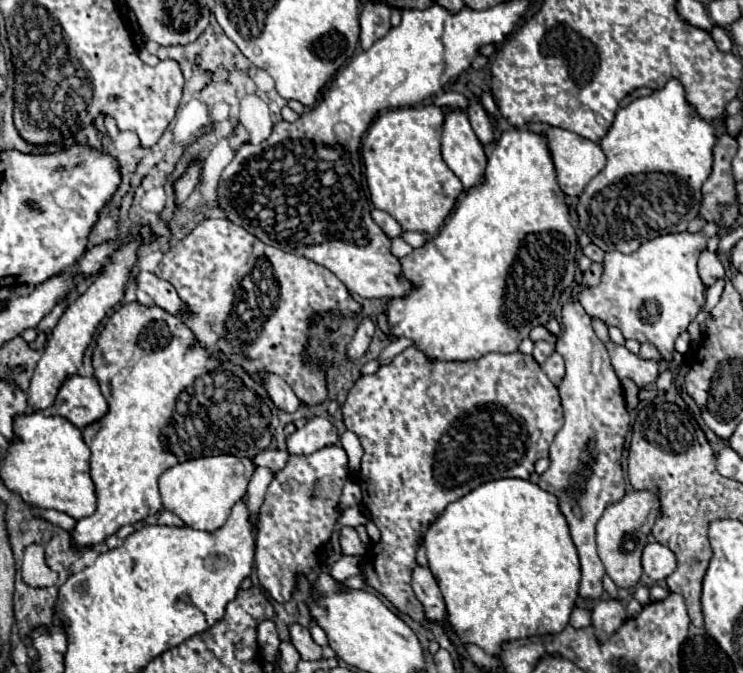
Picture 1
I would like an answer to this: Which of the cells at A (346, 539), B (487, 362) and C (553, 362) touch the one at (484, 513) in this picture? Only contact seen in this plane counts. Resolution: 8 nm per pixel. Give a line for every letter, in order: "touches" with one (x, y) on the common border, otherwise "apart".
A: apart
B: touches (465, 495)
C: apart

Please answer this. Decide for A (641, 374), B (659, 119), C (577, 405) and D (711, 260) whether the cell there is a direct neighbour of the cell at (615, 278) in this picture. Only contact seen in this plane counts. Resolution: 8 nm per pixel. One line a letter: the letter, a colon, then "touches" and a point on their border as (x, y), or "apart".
A: touches (601, 320)
B: touches (645, 241)
C: touches (583, 307)
D: touches (697, 268)

